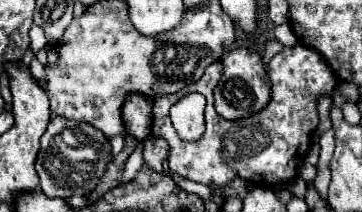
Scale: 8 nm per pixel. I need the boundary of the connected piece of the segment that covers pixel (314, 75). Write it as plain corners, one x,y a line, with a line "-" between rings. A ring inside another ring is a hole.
301,43
295,45
293,49
283,49
269,63
271,105
267,105
261,113
239,121
227,121
219,117
217,111
213,109
213,89
221,79
221,71
223,71
223,63
215,61
209,65
209,69
205,69
203,77
193,85
187,85
179,93
163,95
153,101
151,135
161,137
169,143
169,157
167,157
169,171
181,175
183,179
209,185
213,189
231,185
235,177
243,177
263,187
271,183
275,187
287,185
297,175
297,167
301,163
303,153
309,151
311,133
319,125
317,97
333,91
335,85
333,71
329,69
329,65
325,65
325,59
315,49
309,49
-
193,91
201,93
207,99
207,107
205,107
207,131
199,141
187,143
181,141
177,131
173,129
169,119
169,107

